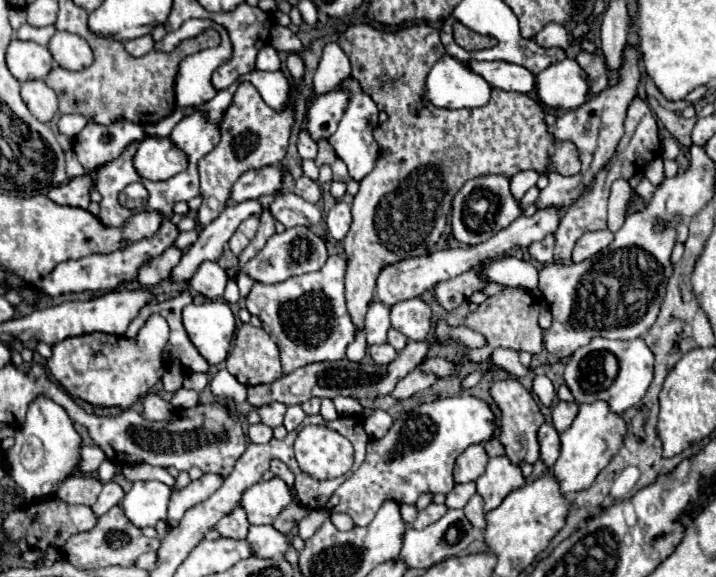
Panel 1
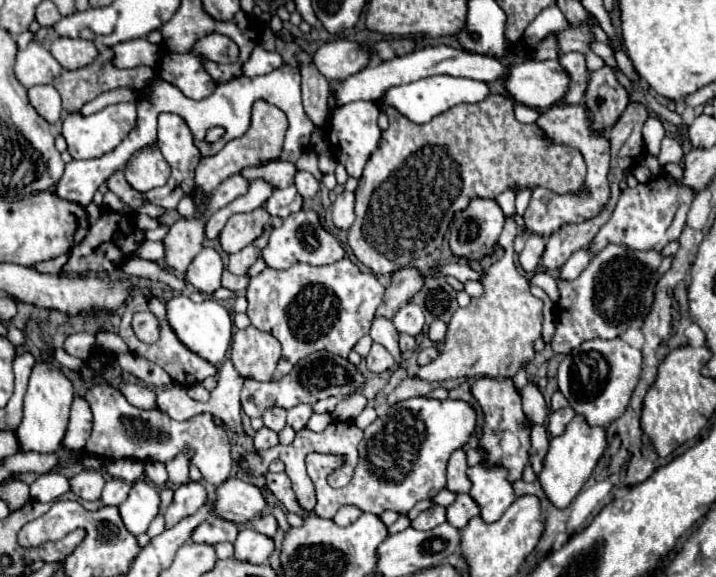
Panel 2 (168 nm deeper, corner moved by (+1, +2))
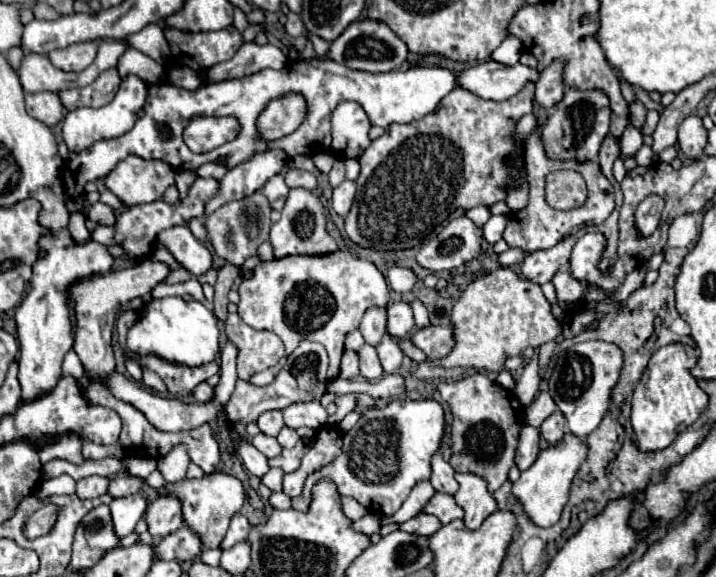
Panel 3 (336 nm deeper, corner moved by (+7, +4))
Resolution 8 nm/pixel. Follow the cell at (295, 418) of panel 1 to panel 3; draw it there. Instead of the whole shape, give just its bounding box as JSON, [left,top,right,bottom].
[283,400,327,430]

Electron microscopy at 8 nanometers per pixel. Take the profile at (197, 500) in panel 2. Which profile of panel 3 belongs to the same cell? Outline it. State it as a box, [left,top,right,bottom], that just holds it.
[147,496,183,540]

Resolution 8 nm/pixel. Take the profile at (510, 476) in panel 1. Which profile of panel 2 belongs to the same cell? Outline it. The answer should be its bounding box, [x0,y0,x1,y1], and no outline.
[467,464,515,522]

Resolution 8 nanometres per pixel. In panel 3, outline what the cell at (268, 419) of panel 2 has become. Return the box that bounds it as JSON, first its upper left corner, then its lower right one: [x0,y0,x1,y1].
[257,410,285,436]

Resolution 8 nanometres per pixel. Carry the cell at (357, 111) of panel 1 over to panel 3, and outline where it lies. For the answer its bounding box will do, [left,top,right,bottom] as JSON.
[331,102,371,158]

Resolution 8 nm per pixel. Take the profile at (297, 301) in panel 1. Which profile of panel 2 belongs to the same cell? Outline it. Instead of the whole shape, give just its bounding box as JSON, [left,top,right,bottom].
[247,258,385,378]

